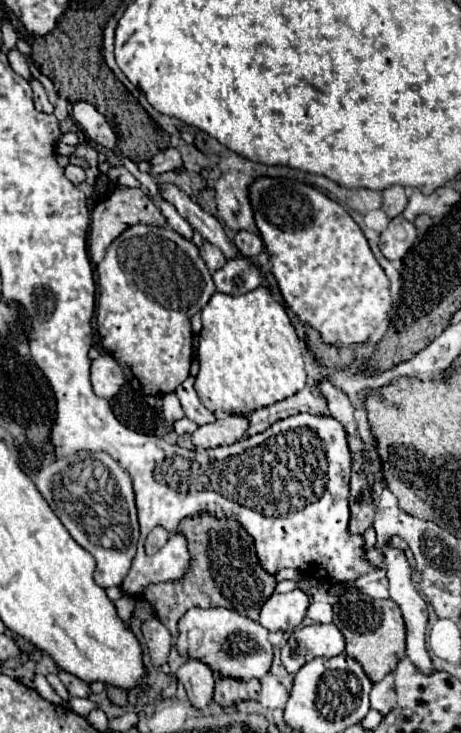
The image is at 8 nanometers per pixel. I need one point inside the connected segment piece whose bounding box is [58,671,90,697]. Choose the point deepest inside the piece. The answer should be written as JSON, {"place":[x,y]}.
{"place":[75,687]}

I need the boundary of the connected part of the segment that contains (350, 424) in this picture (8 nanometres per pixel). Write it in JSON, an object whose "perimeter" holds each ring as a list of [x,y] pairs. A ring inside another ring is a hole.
{"perimeter":[[[320,381],[318,387],[320,387],[322,395],[328,399],[330,415],[346,427],[350,449],[352,451],[362,451],[364,449],[364,443],[362,443],[360,435],[358,435],[358,423],[354,419],[354,409],[352,409],[348,397],[342,391],[338,391],[330,381]]]}

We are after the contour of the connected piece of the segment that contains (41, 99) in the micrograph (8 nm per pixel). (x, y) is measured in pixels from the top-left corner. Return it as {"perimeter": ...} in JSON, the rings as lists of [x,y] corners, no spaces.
{"perimeter":[[[32,79],[32,81],[30,81],[30,85],[32,85],[32,91],[34,91],[34,105],[36,105],[36,111],[52,113],[52,111],[54,111],[54,107],[52,107],[52,103],[48,101],[46,91],[44,91],[44,87],[42,87],[42,83],[40,83],[38,79]]]}

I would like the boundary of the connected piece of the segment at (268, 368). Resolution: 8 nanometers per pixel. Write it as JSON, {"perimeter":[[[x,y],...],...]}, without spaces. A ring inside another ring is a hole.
{"perimeter":[[[260,285],[244,295],[226,295],[214,293],[208,305],[202,309],[202,331],[198,341],[198,363],[200,371],[196,375],[194,389],[198,399],[210,411],[236,411],[246,413],[276,401],[286,399],[288,395],[298,393],[306,387],[306,363],[304,353],[306,347],[298,337],[284,305],[274,299],[268,285]]]}

